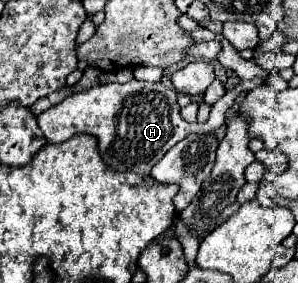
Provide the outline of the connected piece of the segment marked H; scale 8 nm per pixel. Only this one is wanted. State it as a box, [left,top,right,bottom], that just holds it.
[37,80,257,176]

